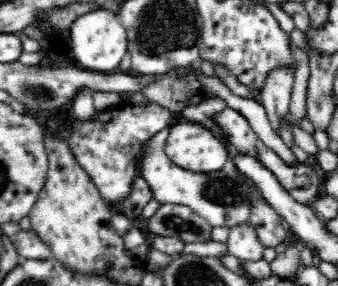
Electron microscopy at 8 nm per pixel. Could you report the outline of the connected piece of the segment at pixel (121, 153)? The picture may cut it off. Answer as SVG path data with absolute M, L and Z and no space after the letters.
M147 101L144 105L121 105L117 108L95 111L89 121L78 121L69 115L72 126L69 148L75 154L75 160L89 174L101 196L113 203L122 203L131 193L131 184L140 176L139 160L144 145L175 120L175 113L161 105Z

